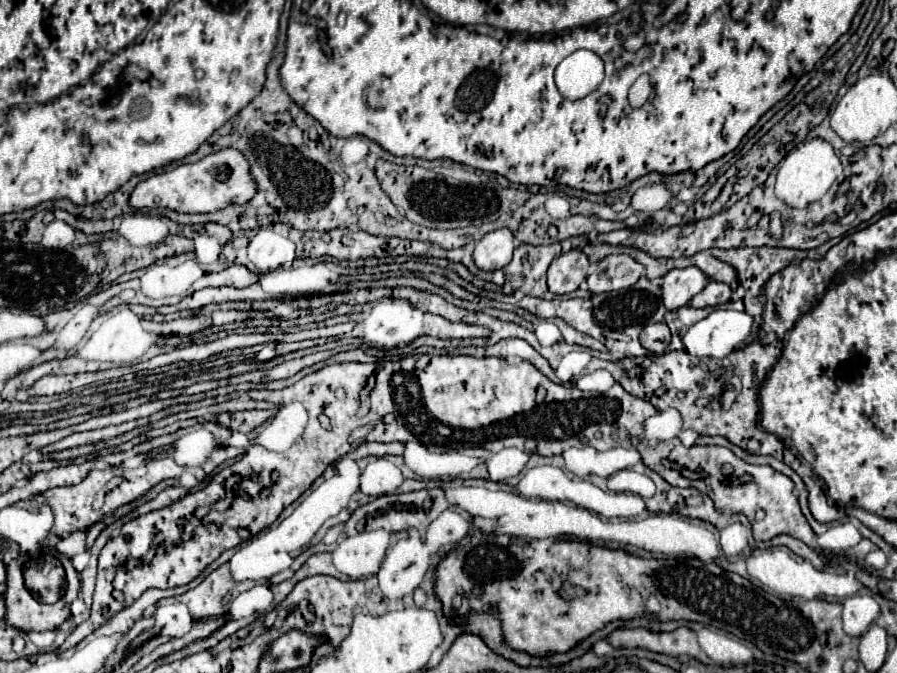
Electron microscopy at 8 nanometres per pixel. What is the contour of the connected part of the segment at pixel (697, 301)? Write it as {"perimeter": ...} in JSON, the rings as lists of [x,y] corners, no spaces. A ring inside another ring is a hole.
{"perimeter":[[[709,280],[709,284],[693,296],[691,306],[693,308],[707,308],[707,306],[717,306],[717,304],[725,304],[731,298],[731,288],[723,282],[717,280]]]}

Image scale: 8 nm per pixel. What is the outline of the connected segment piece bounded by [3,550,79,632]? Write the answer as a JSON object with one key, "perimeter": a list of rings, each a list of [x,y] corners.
{"perimeter":[[[55,551],[55,557],[61,562],[65,568],[67,576],[67,596],[63,596],[61,600],[57,600],[55,604],[41,604],[39,600],[35,600],[31,596],[31,592],[25,588],[23,584],[23,564],[25,564],[25,556],[19,556],[15,560],[11,560],[7,564],[7,590],[3,594],[5,598],[5,608],[7,608],[7,614],[5,614],[5,622],[9,626],[15,626],[17,630],[23,630],[23,632],[41,632],[41,630],[55,630],[57,626],[61,626],[67,618],[69,618],[69,606],[71,602],[77,598],[77,592],[79,592],[79,574],[77,570],[73,568],[73,564],[70,558]]]}

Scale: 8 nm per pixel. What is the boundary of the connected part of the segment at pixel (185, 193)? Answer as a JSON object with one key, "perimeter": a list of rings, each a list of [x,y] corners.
{"perimeter":[[[227,148],[193,164],[181,164],[169,172],[153,174],[139,182],[129,196],[133,208],[171,208],[175,212],[215,212],[227,204],[243,204],[255,194],[255,180],[239,150]]]}

